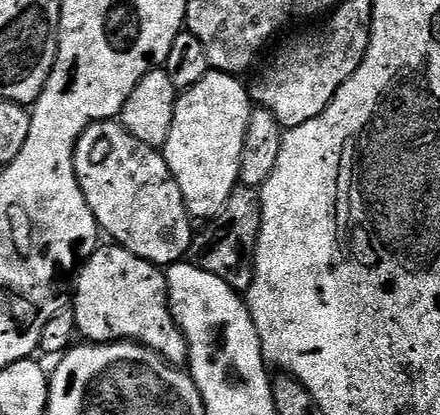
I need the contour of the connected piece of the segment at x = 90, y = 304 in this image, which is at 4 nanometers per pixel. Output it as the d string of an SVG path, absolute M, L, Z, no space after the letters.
M99 244L88 260L81 262L72 282L74 328L83 342L106 345L109 341L133 341L158 353L169 365L187 364L184 335L170 314L166 274L151 261L132 255L123 245Z

